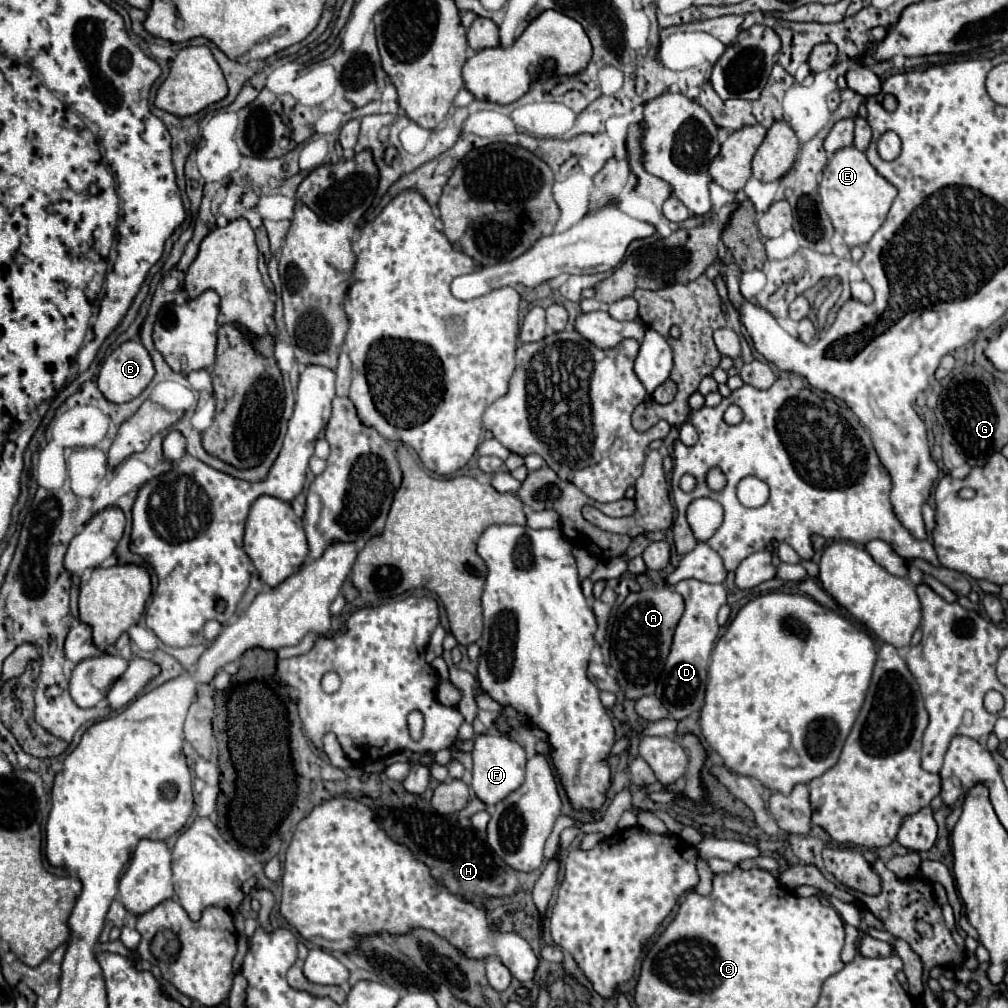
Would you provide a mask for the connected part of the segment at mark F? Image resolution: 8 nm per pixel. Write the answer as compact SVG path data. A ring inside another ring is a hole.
M481 734L475 738L475 748L473 748L473 782L471 788L475 796L485 802L487 806L493 806L501 802L501 798L507 798L521 782L525 780L525 750L517 742L511 742L503 736L497 734Z

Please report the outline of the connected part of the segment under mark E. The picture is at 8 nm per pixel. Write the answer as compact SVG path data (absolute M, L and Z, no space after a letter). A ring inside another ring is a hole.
M849 146L833 154L831 162L823 172L819 194L821 194L825 212L829 214L835 226L835 232L843 236L849 248L855 248L855 246L867 244L869 238L881 228L897 196L897 190L883 176L877 174L877 170L869 164L863 152L859 152L855 146Z

